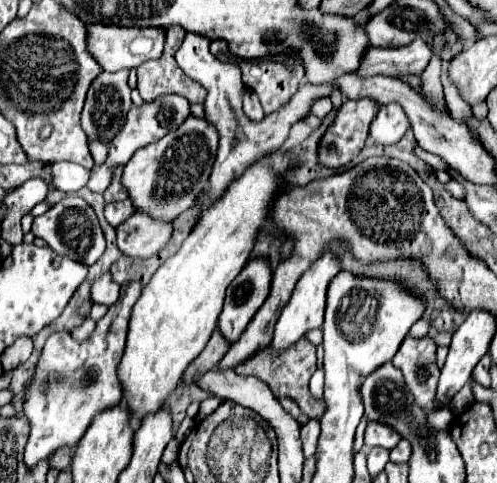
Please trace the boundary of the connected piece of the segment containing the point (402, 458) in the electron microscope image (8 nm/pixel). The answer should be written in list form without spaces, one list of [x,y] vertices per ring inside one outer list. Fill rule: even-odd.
[[[401,440],[395,450],[391,450],[391,460],[393,462],[407,462],[411,456],[411,444],[407,440]]]

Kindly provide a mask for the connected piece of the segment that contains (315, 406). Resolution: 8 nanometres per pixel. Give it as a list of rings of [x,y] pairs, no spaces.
[[[299,338],[299,342],[295,342],[295,346],[291,346],[291,350],[283,350],[283,354],[271,354],[271,350],[267,350],[267,348],[257,350],[251,358],[247,358],[247,362],[241,362],[239,366],[235,366],[235,372],[241,376],[257,376],[259,380],[263,380],[271,388],[275,398],[289,396],[299,404],[299,408],[309,418],[321,420],[323,410],[325,410],[325,402],[319,402],[309,392],[309,380],[317,368],[315,362],[317,362],[315,346],[307,338]]]

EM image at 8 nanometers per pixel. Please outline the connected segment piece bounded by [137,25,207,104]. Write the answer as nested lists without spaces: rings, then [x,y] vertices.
[[[172,25],[165,30],[165,50],[163,58],[148,60],[145,66],[137,68],[137,90],[145,102],[165,94],[179,94],[189,102],[203,104],[207,92],[198,83],[189,78],[177,66],[175,52],[184,40],[186,31],[179,25]]]

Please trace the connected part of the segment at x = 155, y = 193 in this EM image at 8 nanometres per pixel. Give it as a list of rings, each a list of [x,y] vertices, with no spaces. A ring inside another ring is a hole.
[[[189,116],[175,132],[169,132],[151,146],[137,150],[123,168],[121,176],[121,184],[129,192],[133,206],[139,212],[163,222],[171,222],[181,212],[189,210],[211,176],[217,140],[219,134],[211,124],[207,124],[203,118]]]

